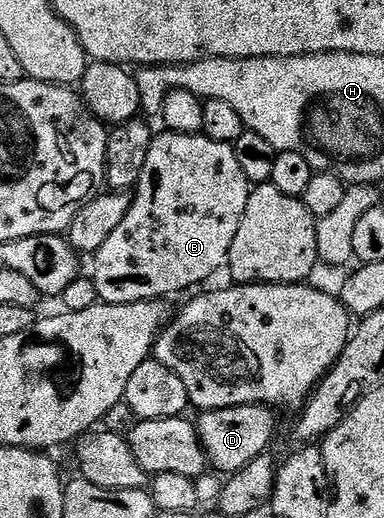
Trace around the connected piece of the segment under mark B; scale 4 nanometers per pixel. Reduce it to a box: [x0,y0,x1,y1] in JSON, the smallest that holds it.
[93,131,253,304]

